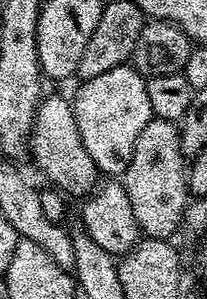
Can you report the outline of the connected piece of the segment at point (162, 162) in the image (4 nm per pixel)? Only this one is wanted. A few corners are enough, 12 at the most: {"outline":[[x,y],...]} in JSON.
{"outline":[[142,127],[122,184],[144,237],[171,238],[188,208],[179,128]]}

